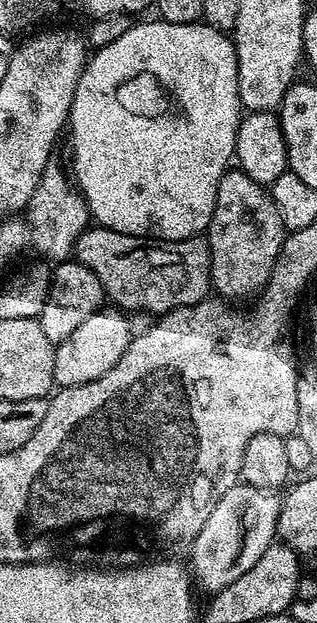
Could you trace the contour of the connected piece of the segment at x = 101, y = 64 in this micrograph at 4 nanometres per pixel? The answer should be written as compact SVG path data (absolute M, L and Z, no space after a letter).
M152 18L148 24L132 23L121 38L88 59L71 103L69 132L71 128L75 174L94 223L155 242L198 237L213 214L218 184L235 155L240 119L237 54L226 31L206 22L171 25Z

